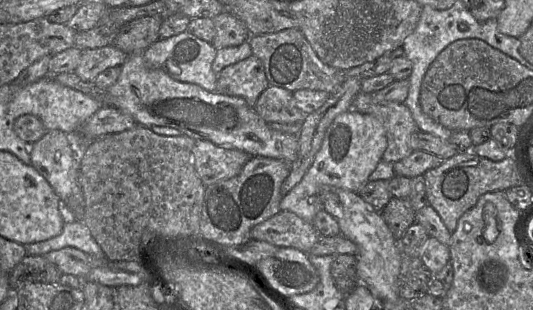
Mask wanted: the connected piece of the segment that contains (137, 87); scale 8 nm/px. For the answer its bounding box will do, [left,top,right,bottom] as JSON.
[107,53,298,164]

